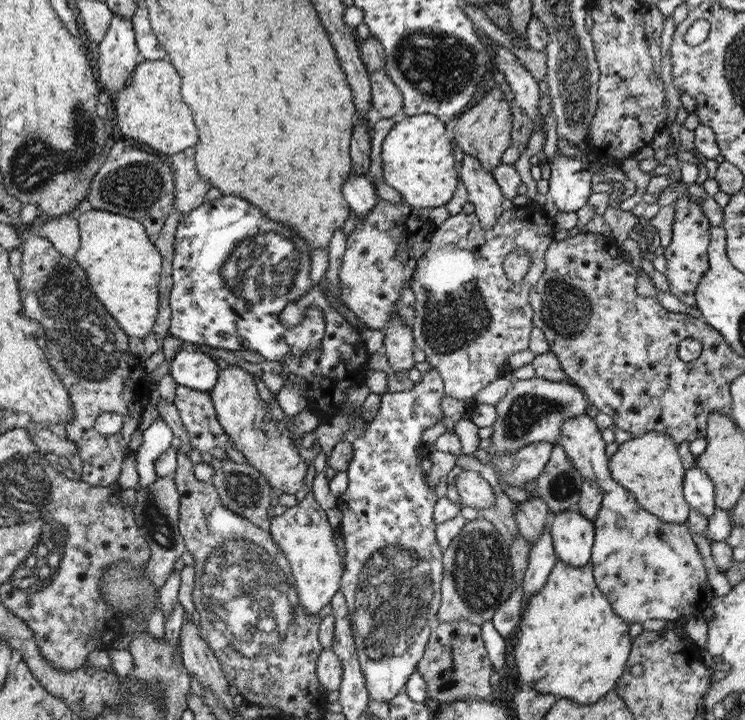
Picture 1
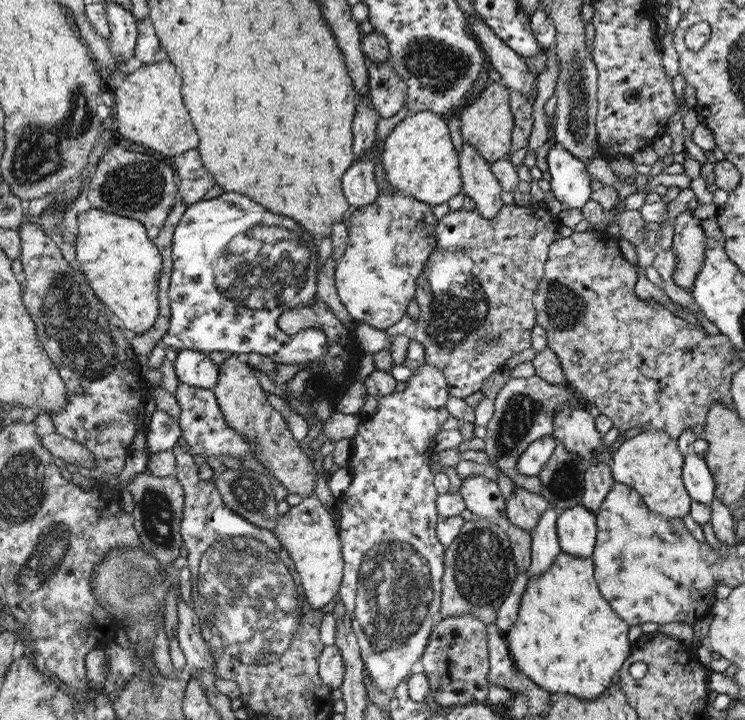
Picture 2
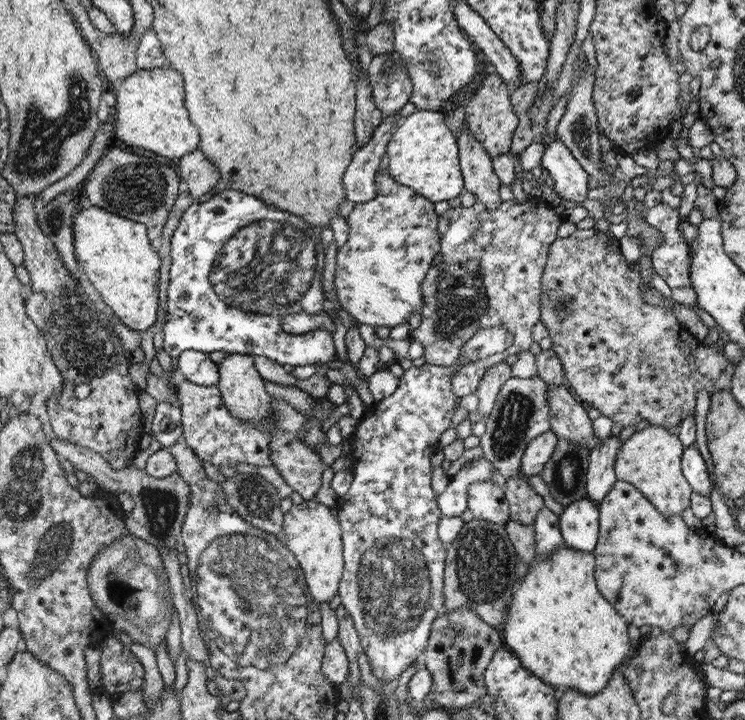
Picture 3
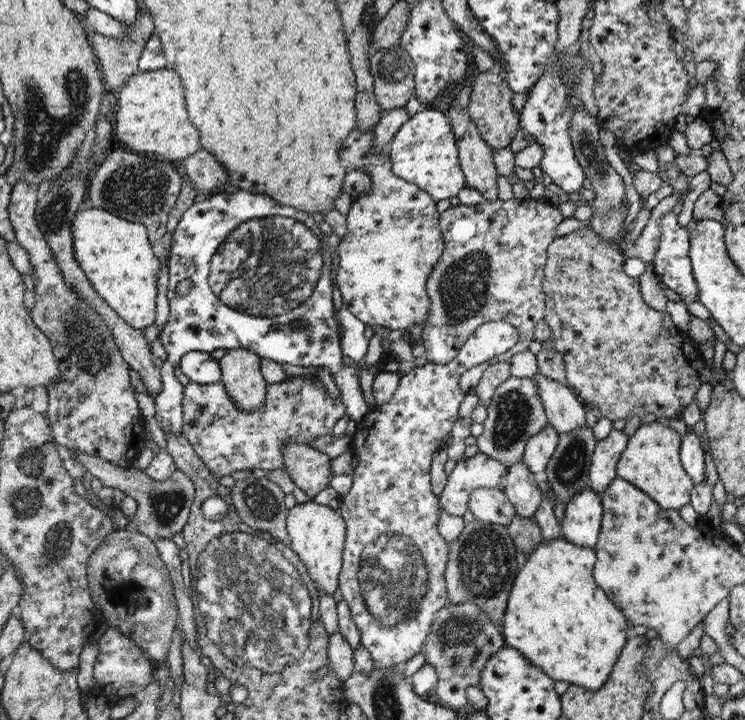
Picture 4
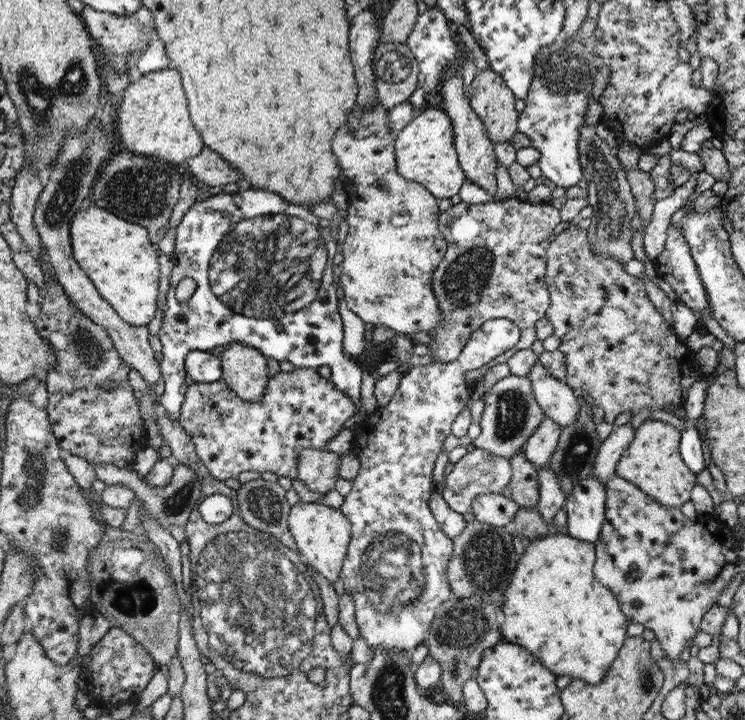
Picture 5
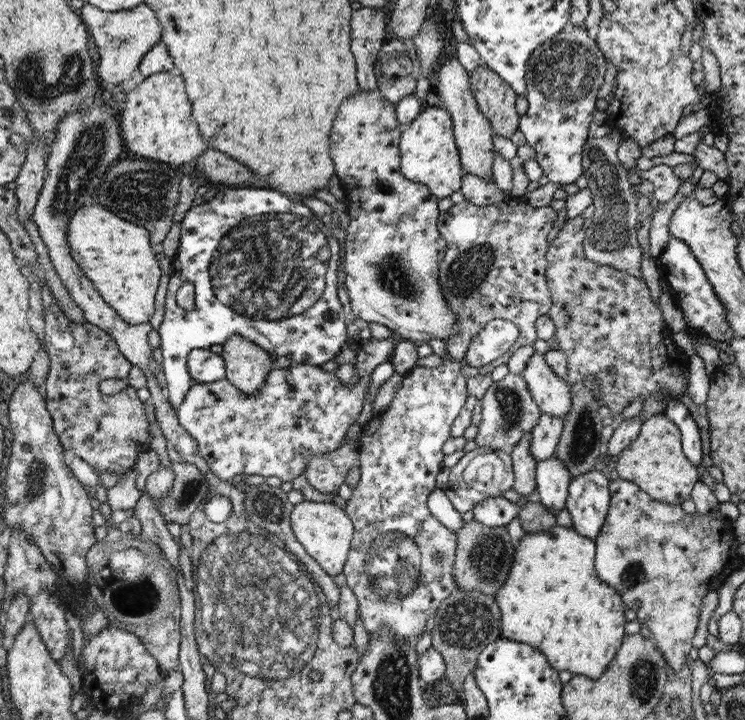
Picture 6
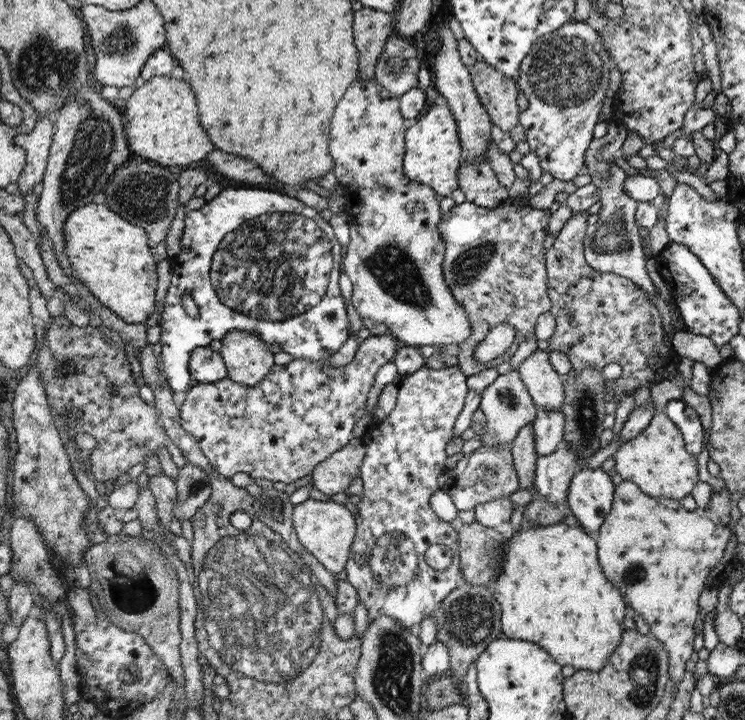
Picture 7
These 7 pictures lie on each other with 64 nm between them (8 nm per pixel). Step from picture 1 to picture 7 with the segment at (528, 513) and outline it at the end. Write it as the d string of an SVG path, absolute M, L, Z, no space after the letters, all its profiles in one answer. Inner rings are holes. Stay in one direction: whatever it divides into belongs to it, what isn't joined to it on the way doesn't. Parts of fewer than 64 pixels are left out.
M533 422L522 427L514 438L508 454L512 454L514 466L519 477L519 488L529 489L535 484L535 470L538 460L535 451Z

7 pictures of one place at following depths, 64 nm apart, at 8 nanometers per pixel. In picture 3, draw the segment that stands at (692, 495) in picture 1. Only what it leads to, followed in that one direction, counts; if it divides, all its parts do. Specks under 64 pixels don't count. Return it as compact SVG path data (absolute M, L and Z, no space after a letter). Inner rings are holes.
M691 444L691 447L683 449L681 469L694 492L710 496L714 483L710 483L706 463L704 463L700 451L698 451L697 444Z

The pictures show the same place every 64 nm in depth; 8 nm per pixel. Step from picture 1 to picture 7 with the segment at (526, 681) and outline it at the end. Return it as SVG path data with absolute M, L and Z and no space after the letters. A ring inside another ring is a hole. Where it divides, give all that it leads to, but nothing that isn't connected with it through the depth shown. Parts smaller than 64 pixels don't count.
M522 522L520 530L508 540L502 570L494 580L493 597L500 606L502 636L539 644L564 668L599 671L604 666L625 631L626 606L622 593L606 580L602 572L595 538L563 522L553 525Z

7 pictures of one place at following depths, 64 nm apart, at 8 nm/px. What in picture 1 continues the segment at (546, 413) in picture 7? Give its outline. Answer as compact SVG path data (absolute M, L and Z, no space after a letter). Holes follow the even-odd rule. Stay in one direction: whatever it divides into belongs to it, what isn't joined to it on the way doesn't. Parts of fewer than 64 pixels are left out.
M535 442L527 444L519 452L512 454L491 454L490 462L496 464L504 481L521 487L524 482L536 480L544 470L553 449L551 442Z

